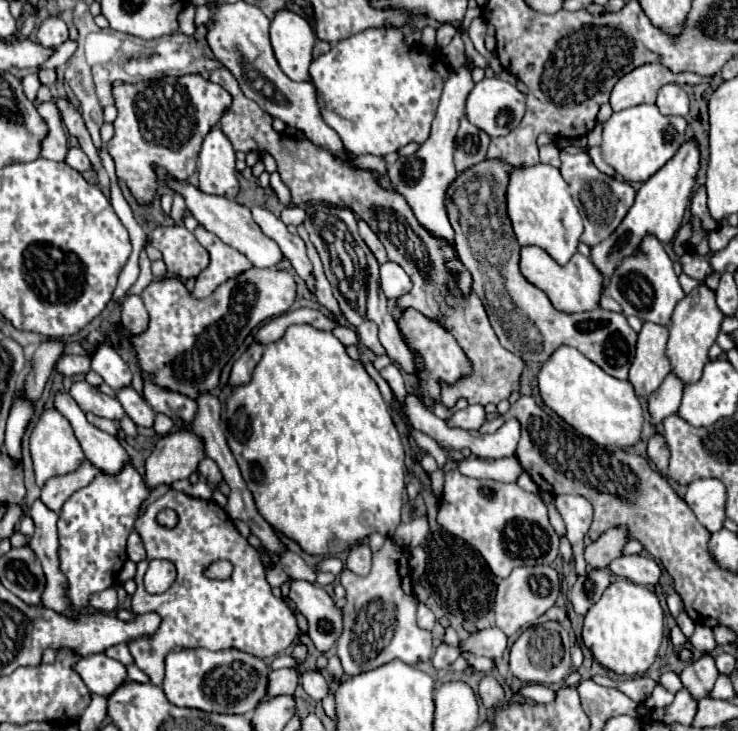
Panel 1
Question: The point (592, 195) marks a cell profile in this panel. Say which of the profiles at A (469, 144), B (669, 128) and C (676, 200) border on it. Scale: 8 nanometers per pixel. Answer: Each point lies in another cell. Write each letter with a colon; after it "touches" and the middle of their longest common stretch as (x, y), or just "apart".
A: apart
B: touches (623, 178)
C: touches (619, 224)

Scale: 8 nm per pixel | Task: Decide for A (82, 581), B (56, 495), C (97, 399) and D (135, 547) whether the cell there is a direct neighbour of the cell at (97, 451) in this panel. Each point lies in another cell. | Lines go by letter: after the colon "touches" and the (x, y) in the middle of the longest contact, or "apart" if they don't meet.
A: touches (116, 473)
B: touches (91, 464)
C: touches (75, 402)
D: apart

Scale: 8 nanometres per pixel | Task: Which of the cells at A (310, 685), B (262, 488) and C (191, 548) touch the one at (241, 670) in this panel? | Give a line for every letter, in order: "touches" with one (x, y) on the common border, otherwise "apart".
A: apart
B: apart
C: touches (227, 648)

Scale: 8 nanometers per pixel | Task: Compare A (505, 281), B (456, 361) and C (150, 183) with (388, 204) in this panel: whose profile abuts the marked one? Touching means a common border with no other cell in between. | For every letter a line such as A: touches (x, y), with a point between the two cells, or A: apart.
A: touches (493, 328)
B: touches (453, 339)
C: touches (225, 91)

